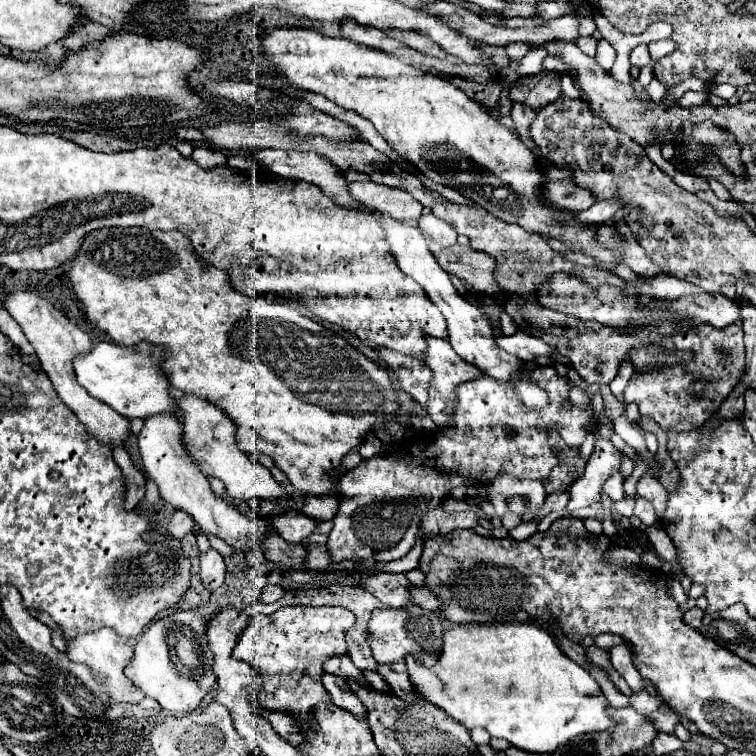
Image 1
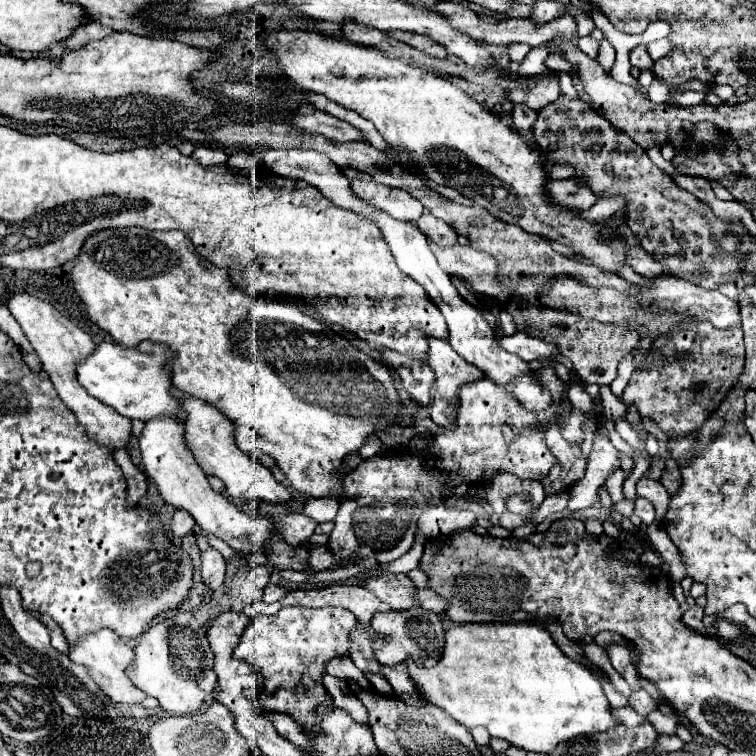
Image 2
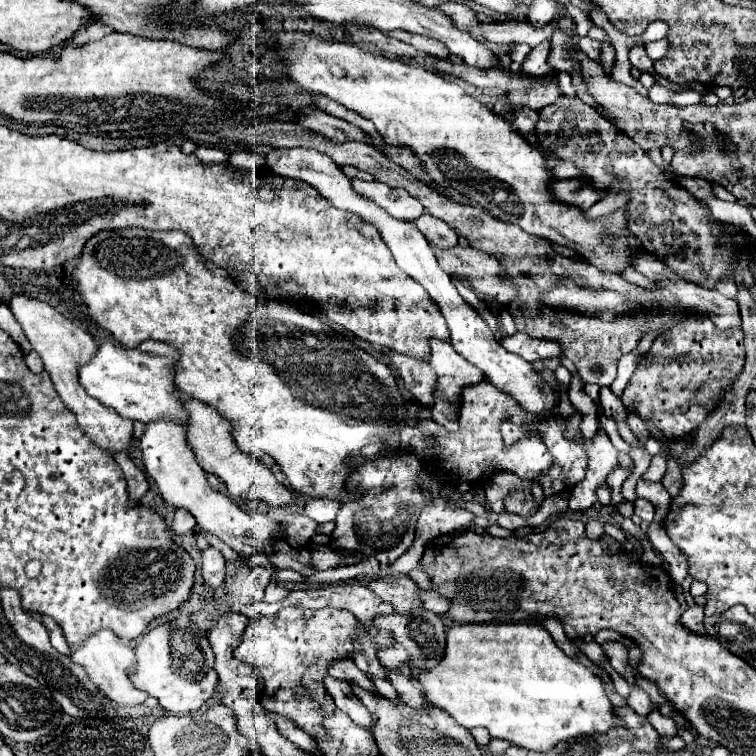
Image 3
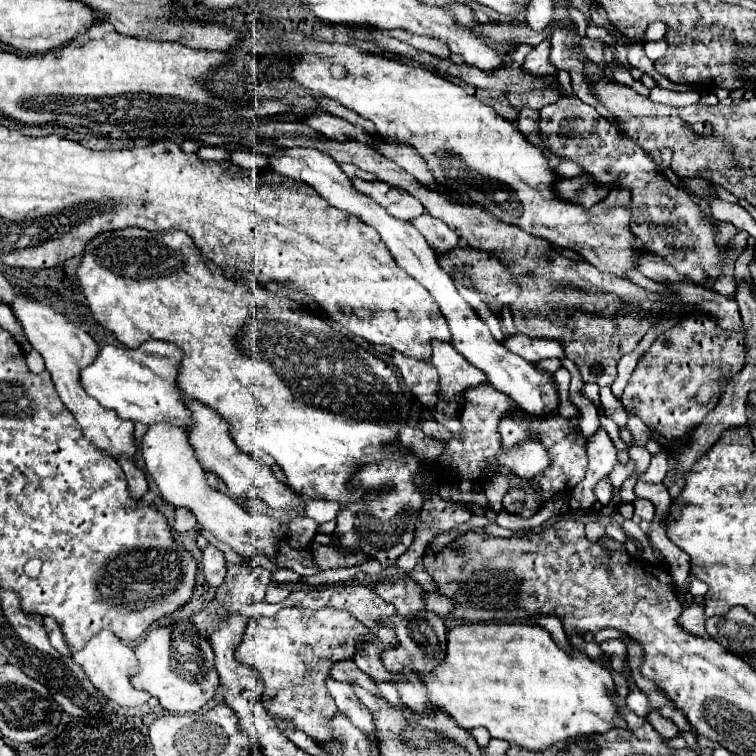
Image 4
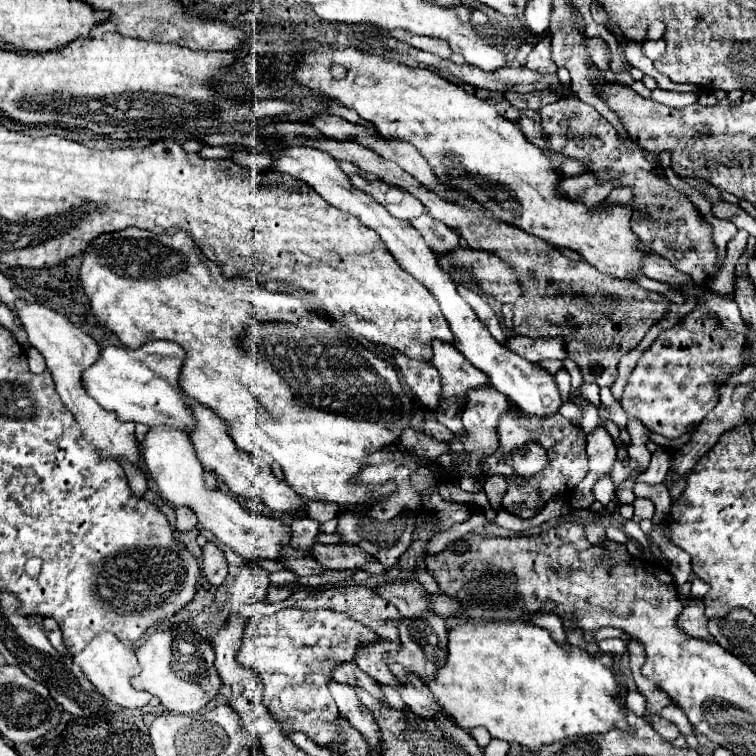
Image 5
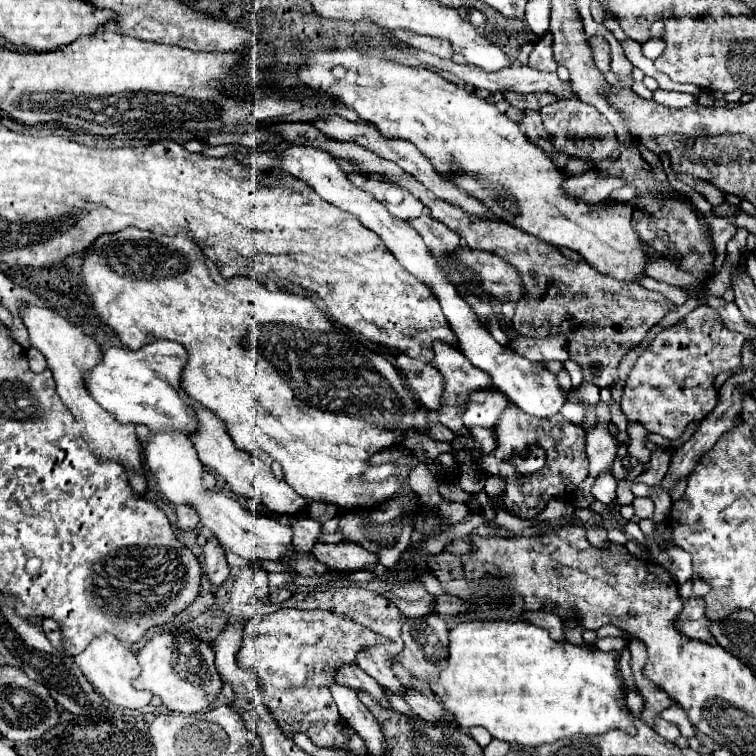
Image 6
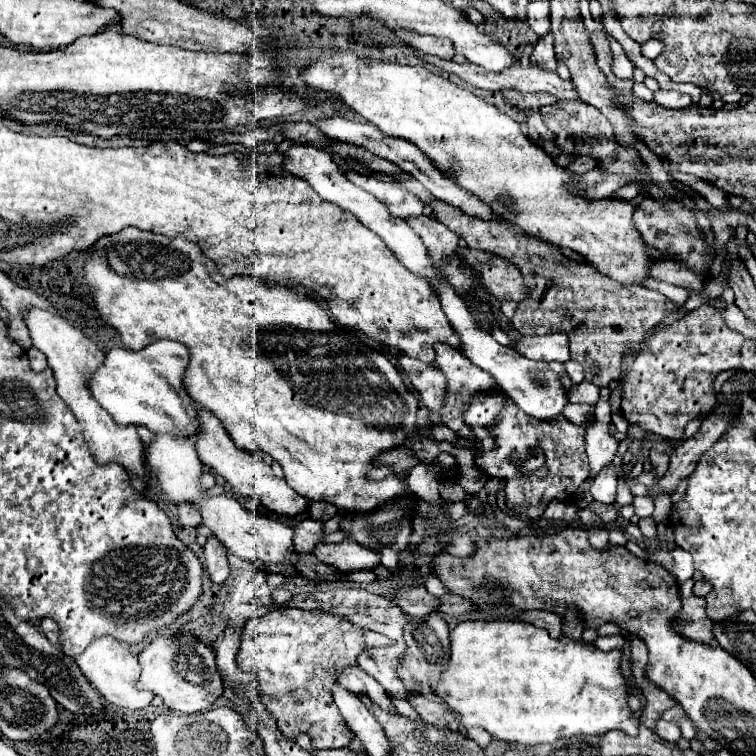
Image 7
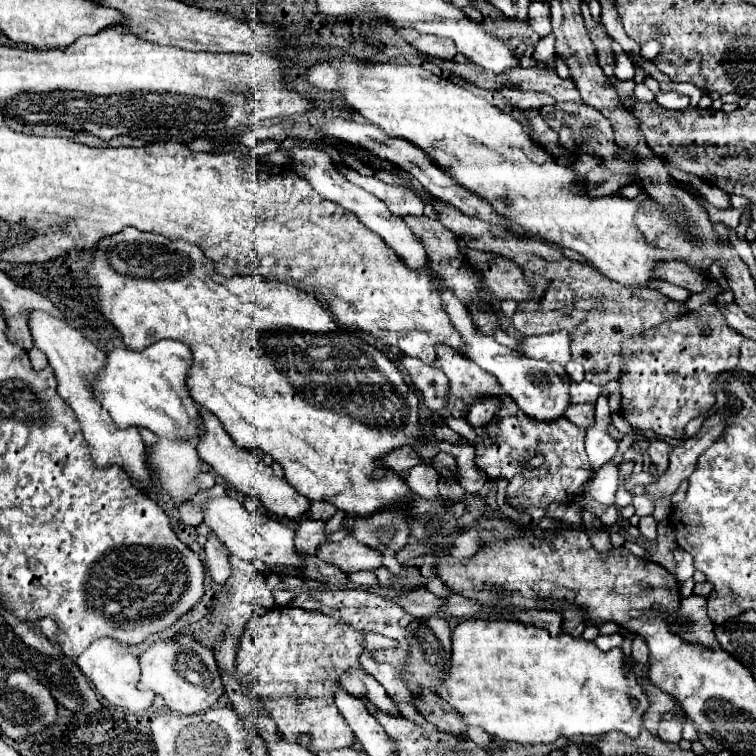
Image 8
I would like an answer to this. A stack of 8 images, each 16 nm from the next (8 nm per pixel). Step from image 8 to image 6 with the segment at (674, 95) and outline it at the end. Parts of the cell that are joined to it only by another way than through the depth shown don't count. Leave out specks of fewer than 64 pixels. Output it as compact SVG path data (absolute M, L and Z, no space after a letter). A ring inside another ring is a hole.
M656 90L654 100L660 102L662 106L668 106L668 108L684 108L684 106L690 106L694 102L694 98L690 94L666 92L666 90Z

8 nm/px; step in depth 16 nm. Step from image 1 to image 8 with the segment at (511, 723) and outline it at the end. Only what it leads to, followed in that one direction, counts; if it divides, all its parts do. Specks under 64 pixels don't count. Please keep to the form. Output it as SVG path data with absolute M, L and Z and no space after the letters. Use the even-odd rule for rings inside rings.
M464 620L460 622L454 632L452 632L452 668L446 674L444 682L440 684L440 698L444 698L454 710L458 710L464 716L464 722L468 726L480 726L484 728L490 736L498 736L504 742L518 742L518 744L548 744L554 742L560 736L576 736L576 734L606 734L612 730L624 732L630 738L636 738L644 726L642 716L648 710L650 702L646 696L644 686L638 682L636 674L634 674L634 660L626 658L622 648L612 648L608 652L602 652L594 642L580 638L574 638L570 634L558 634L556 638L550 636L550 632L546 628L536 628L536 626L524 626L522 622L516 620ZM630 700L638 700L636 706L630 704Z

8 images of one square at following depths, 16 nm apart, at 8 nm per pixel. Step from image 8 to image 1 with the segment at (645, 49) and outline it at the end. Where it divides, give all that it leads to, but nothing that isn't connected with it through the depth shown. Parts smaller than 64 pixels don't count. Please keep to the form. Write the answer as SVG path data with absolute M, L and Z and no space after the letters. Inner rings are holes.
M664 38L664 40L648 44L648 52L650 52L652 58L662 58L662 56L674 52L674 50L676 50L676 44L670 38Z

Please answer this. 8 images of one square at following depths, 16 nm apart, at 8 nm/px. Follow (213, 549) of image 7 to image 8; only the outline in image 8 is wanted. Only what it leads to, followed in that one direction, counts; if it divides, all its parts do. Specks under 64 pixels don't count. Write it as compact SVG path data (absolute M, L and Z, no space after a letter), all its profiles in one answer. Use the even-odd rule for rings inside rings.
M214 532L208 534L208 542L204 546L204 552L206 552L206 568L212 576L212 580L218 584L224 584L232 574L230 560L228 560L230 552L226 550L226 546L218 540L218 536Z

